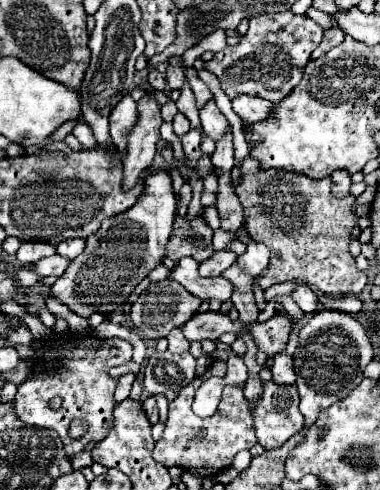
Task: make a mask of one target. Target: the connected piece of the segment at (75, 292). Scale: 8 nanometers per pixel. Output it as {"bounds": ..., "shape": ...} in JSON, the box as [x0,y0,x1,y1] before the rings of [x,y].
{"bounds":[51,172,177,318],"shape":[[[151,172],[145,178],[145,188],[143,188],[143,194],[137,198],[137,204],[131,206],[127,212],[121,212],[121,214],[105,220],[101,224],[101,228],[97,230],[97,234],[87,238],[85,250],[75,260],[71,260],[65,274],[51,286],[51,296],[61,300],[71,312],[75,312],[83,318],[89,318],[93,312],[111,314],[119,304],[123,304],[127,300],[127,296],[133,292],[133,288],[153,268],[159,266],[159,262],[165,254],[165,246],[169,242],[171,230],[173,230],[175,210],[177,210],[177,198],[175,198],[175,192],[171,186],[171,174],[169,172]]]}

